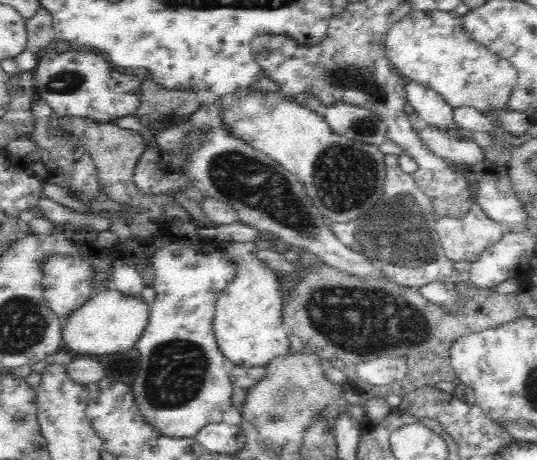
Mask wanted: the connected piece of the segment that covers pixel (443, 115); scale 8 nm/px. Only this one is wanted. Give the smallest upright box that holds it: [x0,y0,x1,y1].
[405,79,471,141]

